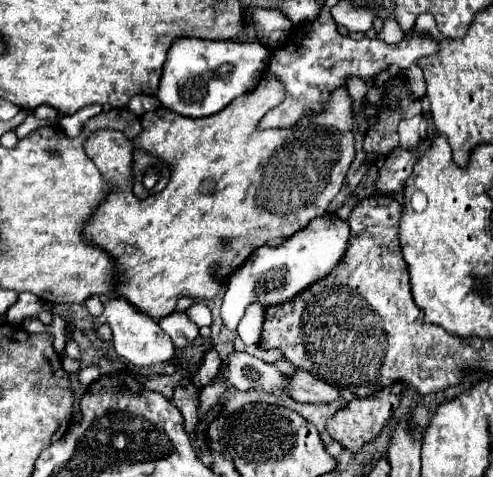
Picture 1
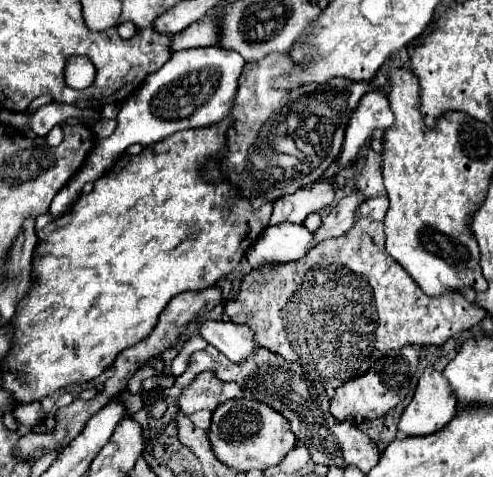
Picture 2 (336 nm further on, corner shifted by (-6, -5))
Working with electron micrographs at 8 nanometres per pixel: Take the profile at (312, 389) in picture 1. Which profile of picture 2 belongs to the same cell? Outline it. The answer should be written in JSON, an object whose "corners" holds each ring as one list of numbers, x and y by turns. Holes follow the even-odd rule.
{"corners":[[202,320,198,332,208,344,218,348,232,362,240,362,242,358,258,350,252,330,248,330,248,326,242,324,222,320]]}

